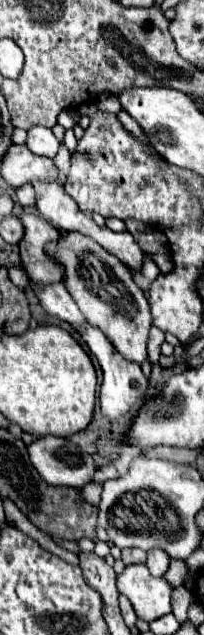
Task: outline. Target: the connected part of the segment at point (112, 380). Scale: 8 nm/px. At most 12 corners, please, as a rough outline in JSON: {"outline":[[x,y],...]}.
{"outline":[[86,325],[82,339],[104,381],[100,409],[110,421],[142,403],[148,379],[124,361],[102,331]]}

